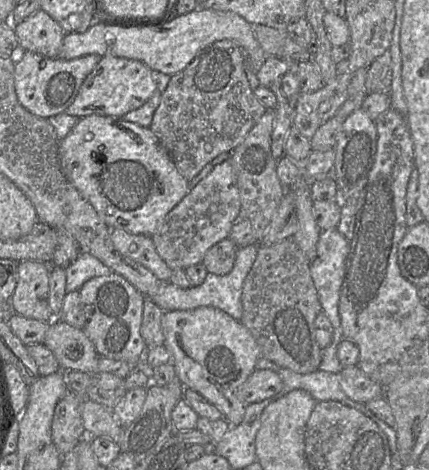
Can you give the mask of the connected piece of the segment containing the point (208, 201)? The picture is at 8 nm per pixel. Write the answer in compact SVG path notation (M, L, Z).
M228 158L214 166L167 214L161 228L152 235L159 256L172 270L202 263L206 252L216 243L229 238L234 220L241 211L236 176Z

